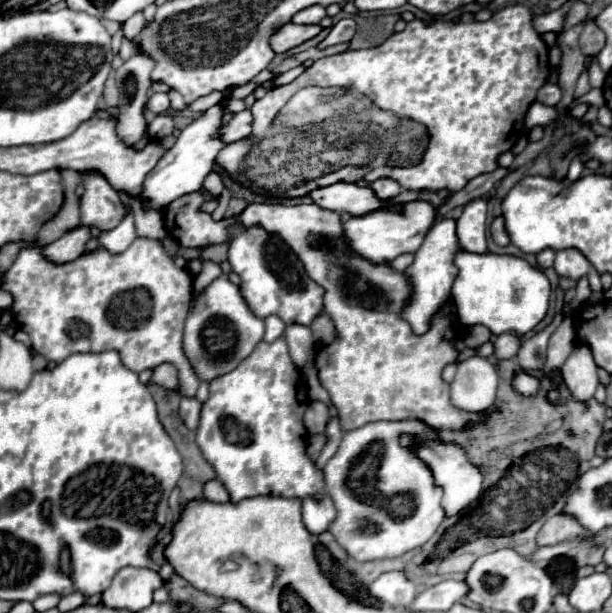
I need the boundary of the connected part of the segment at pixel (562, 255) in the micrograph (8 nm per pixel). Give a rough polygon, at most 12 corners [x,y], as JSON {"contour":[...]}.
{"contour":[[579,249],[557,251],[555,271],[581,279],[591,263]]}

